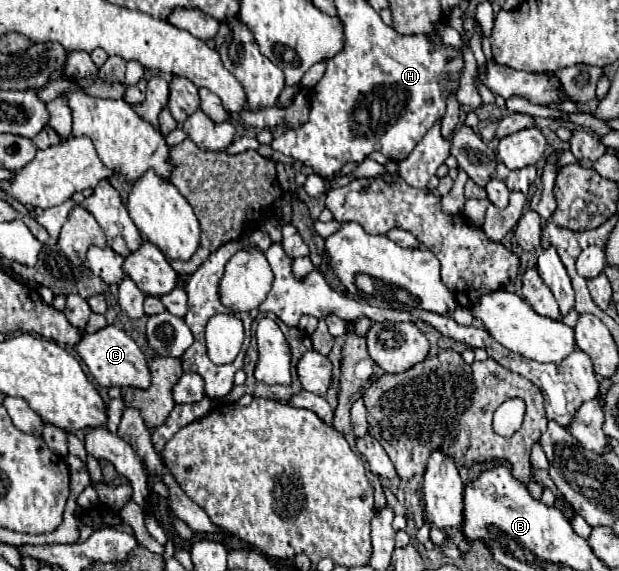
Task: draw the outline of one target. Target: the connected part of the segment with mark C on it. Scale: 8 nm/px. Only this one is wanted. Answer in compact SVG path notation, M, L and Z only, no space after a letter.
M109 324L97 332L81 332L81 340L75 344L75 352L83 358L89 372L101 386L135 386L147 388L151 384L151 374L147 368L145 354L135 344L135 340L121 328Z

